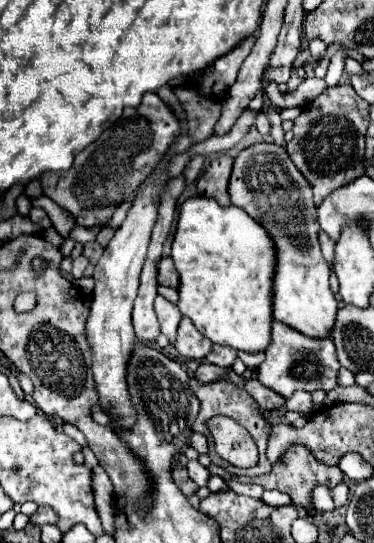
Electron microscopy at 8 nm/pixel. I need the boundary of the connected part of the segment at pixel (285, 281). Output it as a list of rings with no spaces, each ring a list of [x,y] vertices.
[[[254,144],[242,150],[234,162],[234,170],[230,178],[230,200],[234,206],[240,206],[254,220],[258,220],[270,232],[270,236],[274,236],[276,256],[278,256],[276,276],[274,276],[274,318],[308,338],[328,338],[336,322],[338,302],[328,284],[330,266],[326,264],[320,252],[320,242],[318,242],[320,224],[316,220],[312,186],[308,184],[308,180],[298,172],[298,168],[292,164],[284,148],[276,144]]]

